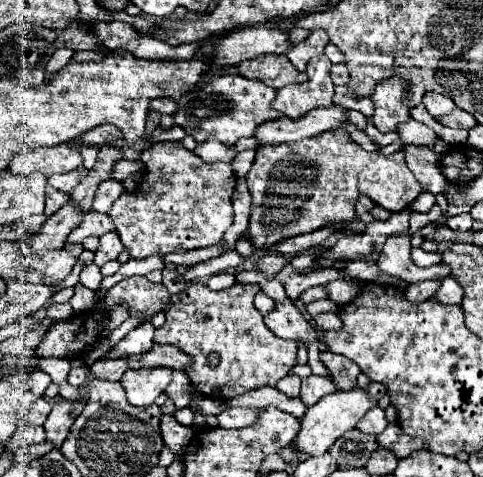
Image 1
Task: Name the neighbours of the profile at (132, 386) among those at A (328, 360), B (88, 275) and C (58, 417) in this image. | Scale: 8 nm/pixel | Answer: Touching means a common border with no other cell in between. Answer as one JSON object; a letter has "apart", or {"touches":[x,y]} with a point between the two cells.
{"A":"apart","B":"apart","C":"apart"}

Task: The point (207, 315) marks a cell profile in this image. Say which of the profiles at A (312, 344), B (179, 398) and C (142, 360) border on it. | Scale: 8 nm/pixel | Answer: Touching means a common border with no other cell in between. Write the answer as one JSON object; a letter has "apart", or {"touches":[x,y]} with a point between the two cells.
{"A":{"touches":[277,334]},"B":{"touches":[189,379]},"C":{"touches":[179,349]}}

